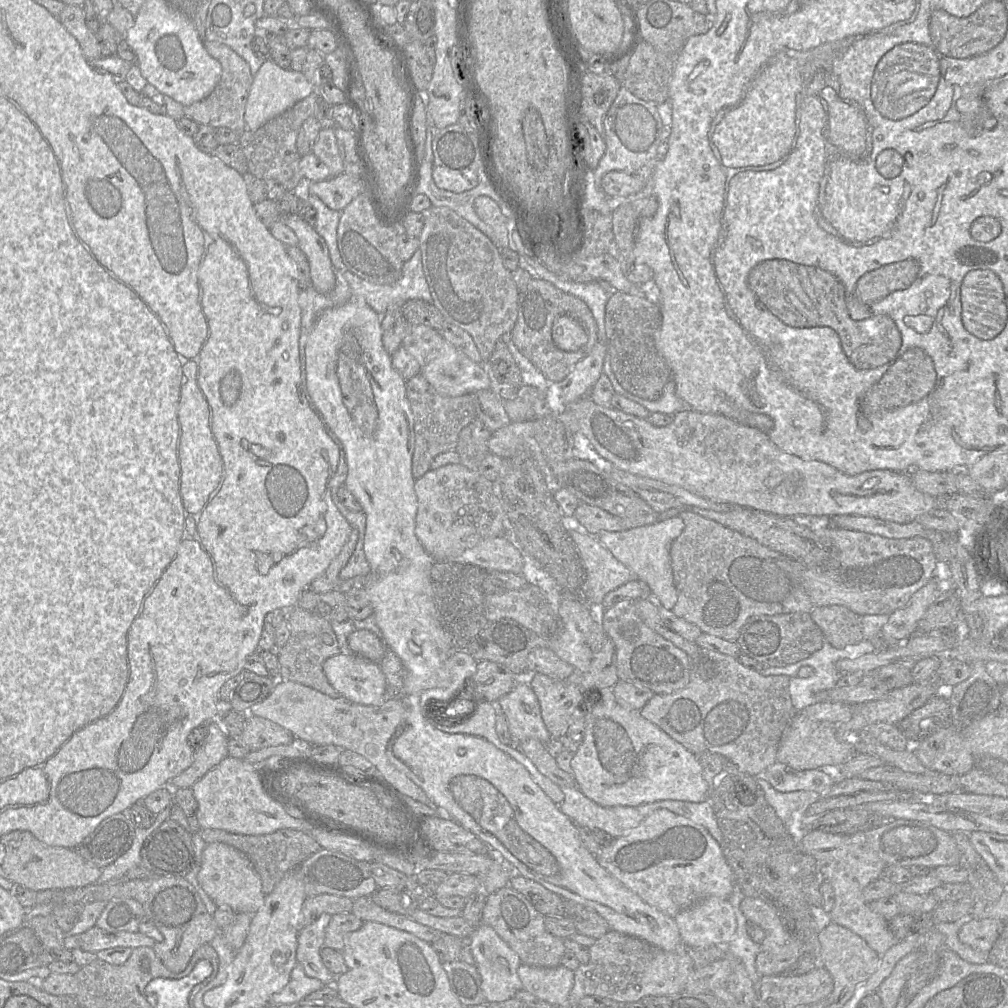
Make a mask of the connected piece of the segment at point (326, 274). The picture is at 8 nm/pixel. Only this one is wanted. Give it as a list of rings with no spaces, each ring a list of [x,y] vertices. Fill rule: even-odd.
[[[281,216],[279,221],[293,230],[298,238],[297,246],[309,263],[311,286],[320,293],[331,292],[335,287],[335,269],[325,240],[301,216]]]

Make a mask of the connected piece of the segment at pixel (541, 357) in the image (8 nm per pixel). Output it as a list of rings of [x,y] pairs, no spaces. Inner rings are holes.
[[[531,278],[524,289],[518,294],[518,315],[515,325],[510,333],[510,341],[519,352],[524,355],[543,375],[552,383],[560,382],[574,369],[575,365],[585,358],[597,342],[597,325],[587,305],[577,297],[567,294],[551,283]],[[559,316],[569,316],[577,320],[587,334],[587,342],[578,351],[566,352],[559,349],[552,340],[552,324]]]

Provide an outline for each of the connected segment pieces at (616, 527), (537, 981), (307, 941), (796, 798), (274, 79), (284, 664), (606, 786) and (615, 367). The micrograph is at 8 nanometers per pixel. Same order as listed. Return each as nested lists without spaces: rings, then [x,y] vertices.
[[[580,503],[574,517],[591,534],[600,532],[620,532],[627,530],[627,524],[619,517],[613,516],[601,508]]]
[[[521,964],[518,975],[523,990],[555,1007],[566,1004],[574,985],[574,971],[562,964],[553,968]]]
[[[322,913],[313,923],[304,926],[298,935],[296,950],[297,962],[303,966],[306,975],[317,978],[324,985],[334,985],[336,980],[336,976],[324,965],[320,954],[331,916]]]
[[[764,777],[756,778],[756,782],[764,792],[766,801],[775,810],[776,815],[781,819],[798,848],[798,843],[807,832],[806,811],[808,807],[813,802],[819,800],[822,795],[814,791],[779,792]]]
[[[271,59],[265,60],[253,77],[253,83],[250,87],[245,108],[246,130],[257,130],[313,92],[314,86],[301,71],[283,69]]]
[[[299,606],[286,610],[286,620],[290,629],[290,638],[283,647],[276,650],[279,661],[278,679],[300,683],[334,699],[342,697],[329,683],[323,671],[324,662],[340,653],[331,622]]]
[[[593,688],[592,692],[584,695],[583,704],[588,708],[582,711],[584,719],[584,735],[583,740],[575,752],[575,755],[571,761],[571,767],[573,776],[575,778],[575,784],[580,791],[590,800],[594,801],[602,807],[614,807],[614,806],[629,806],[635,807],[643,804],[663,801],[663,800],[677,800],[700,803],[707,800],[707,783],[702,775],[702,767],[698,762],[696,755],[688,751],[680,743],[672,739],[667,733],[661,730],[652,722],[646,720],[640,715],[639,711],[629,710],[619,705],[615,699],[613,689],[598,689]]]
[[[614,292],[612,295],[609,296],[609,299],[605,307],[605,332],[607,336],[607,350],[610,355],[610,364],[611,364],[611,368],[612,368],[615,379],[610,378],[608,375],[607,377],[610,379],[615,393],[618,393],[637,403],[638,403],[638,398],[654,401],[659,399],[660,396],[662,395],[664,387],[671,380],[672,373],[670,368],[666,364],[665,360],[658,353],[655,347],[655,336],[656,336],[657,330],[660,327],[660,324],[661,324],[661,313],[660,313],[658,304],[652,303],[646,297],[639,297],[637,295],[631,295],[624,292]]]

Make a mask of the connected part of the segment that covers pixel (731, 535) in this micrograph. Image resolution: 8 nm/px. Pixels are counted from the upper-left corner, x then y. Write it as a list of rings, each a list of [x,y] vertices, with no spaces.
[[[681,511],[679,517],[682,518],[685,527],[672,542],[669,551],[677,590],[677,602],[672,611],[677,617],[695,624],[703,633],[736,641],[742,627],[751,617],[795,612],[810,613],[814,609],[815,605],[803,586],[804,565],[769,549],[753,538],[691,511]]]

